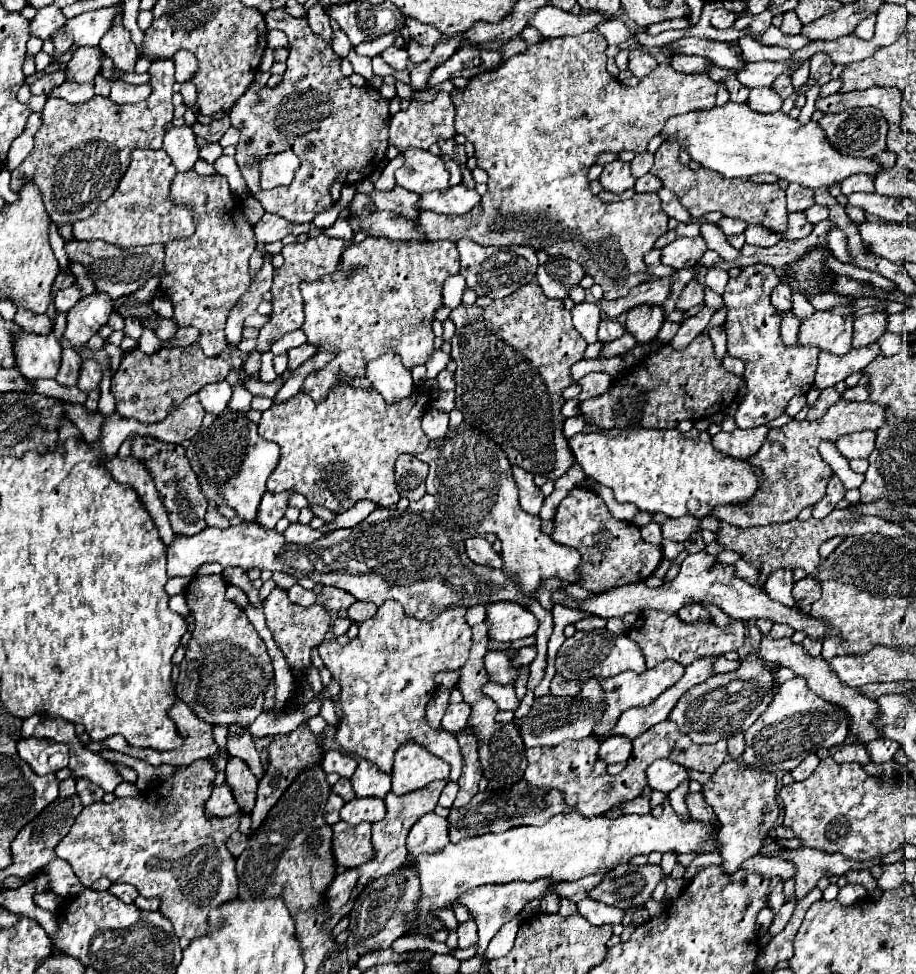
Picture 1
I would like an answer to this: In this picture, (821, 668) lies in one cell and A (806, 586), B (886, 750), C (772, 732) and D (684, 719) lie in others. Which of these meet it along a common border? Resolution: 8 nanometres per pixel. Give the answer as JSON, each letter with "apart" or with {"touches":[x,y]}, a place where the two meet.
{"A":"apart","B":{"touches":[871,739]},"C":{"touches":[827,700]},"D":{"touches":[765,661]}}

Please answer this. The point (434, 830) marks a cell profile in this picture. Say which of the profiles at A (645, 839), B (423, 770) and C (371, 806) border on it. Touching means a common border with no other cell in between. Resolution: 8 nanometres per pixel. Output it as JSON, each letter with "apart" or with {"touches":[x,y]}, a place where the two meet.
{"A":{"touches":[429,852]},"B":"apart","C":"apart"}

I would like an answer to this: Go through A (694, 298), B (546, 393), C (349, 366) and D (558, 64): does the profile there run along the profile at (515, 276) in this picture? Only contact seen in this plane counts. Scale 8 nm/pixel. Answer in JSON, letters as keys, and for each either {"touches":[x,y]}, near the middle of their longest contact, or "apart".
{"A":"apart","B":{"touches":[511,292]},"C":{"touches":[458,256]},"D":{"touches":[496,245]}}

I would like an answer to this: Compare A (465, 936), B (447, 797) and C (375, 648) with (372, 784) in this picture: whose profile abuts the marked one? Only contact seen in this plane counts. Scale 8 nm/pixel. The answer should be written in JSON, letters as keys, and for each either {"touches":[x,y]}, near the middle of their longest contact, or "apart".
{"A":"apart","B":"apart","C":{"touches":[376,764]}}

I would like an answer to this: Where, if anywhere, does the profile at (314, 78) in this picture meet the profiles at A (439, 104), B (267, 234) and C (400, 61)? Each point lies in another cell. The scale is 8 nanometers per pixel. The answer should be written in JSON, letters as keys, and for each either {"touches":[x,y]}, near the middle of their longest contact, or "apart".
{"A":{"touches":[389,130]},"B":{"touches":[287,218]},"C":"apart"}

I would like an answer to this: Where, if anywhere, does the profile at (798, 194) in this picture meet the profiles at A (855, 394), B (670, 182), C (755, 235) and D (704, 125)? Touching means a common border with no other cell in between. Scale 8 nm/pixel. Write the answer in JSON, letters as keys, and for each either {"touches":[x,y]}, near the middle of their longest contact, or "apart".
{"A":"apart","B":{"touches":[785,202]},"C":"apart","D":{"touches":[802,185]}}

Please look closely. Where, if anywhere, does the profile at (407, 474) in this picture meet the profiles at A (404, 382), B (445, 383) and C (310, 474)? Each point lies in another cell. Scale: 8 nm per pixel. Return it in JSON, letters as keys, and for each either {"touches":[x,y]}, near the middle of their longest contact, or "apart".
{"A":"apart","B":"apart","C":{"touches":[394,472]}}

